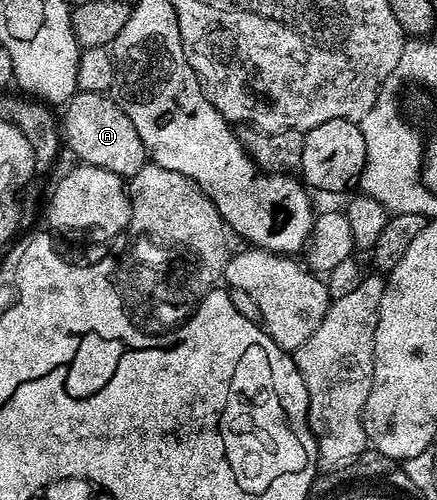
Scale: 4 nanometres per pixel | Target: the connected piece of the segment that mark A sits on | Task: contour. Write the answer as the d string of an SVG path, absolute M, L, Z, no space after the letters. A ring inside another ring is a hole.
M78 91L69 98L64 109L65 117L63 113L59 121L63 145L77 156L78 162L103 167L123 179L132 179L145 166L147 154L143 139L139 139L135 123L127 119L112 96Z

